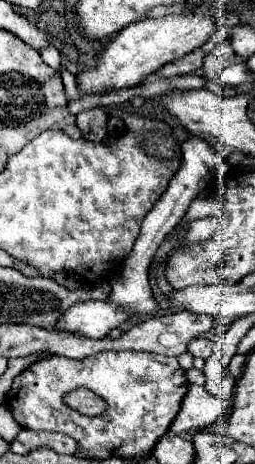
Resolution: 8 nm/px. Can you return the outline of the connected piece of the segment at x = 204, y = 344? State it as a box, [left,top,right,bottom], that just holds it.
[188,337,212,359]

